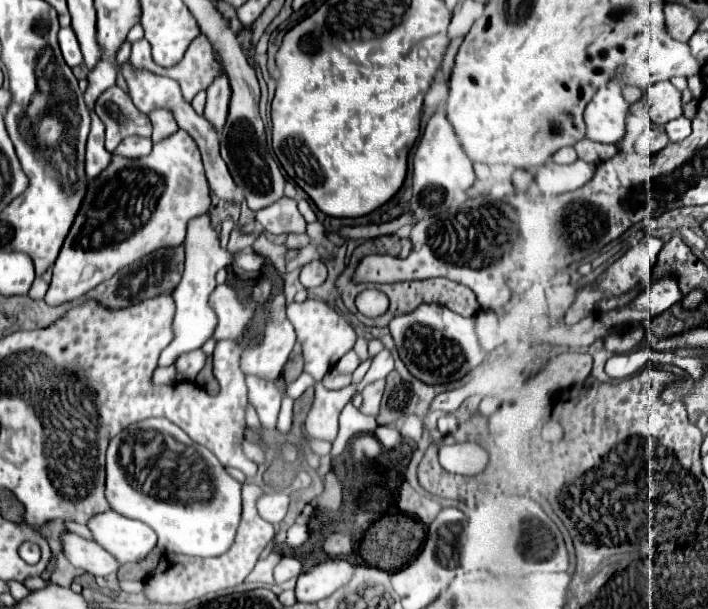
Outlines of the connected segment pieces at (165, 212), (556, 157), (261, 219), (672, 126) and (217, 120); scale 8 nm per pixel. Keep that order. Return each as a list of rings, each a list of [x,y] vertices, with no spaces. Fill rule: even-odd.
[[[177,130],[161,144],[155,144],[149,156],[135,160],[113,156],[109,168],[89,182],[83,206],[53,264],[53,280],[43,300],[47,302],[47,306],[61,306],[65,302],[73,302],[83,294],[87,294],[97,284],[109,280],[115,272],[127,268],[131,262],[141,260],[143,256],[159,248],[179,246],[185,240],[185,228],[189,218],[205,214],[209,208],[211,208],[211,194],[203,172],[201,154],[197,144],[185,130]]]
[[[573,146],[561,148],[561,150],[557,150],[557,152],[553,154],[553,158],[551,158],[551,160],[553,160],[553,162],[557,162],[557,164],[571,164],[573,160],[577,160],[575,148],[573,148]]]
[[[279,198],[275,204],[257,212],[257,224],[271,234],[291,234],[305,232],[305,220],[297,210],[297,200]]]
[[[679,116],[677,120],[671,120],[669,124],[665,124],[665,130],[671,142],[681,142],[691,134],[691,120],[685,116]]]
[[[219,76],[209,88],[207,88],[207,104],[205,104],[205,118],[213,124],[213,128],[217,132],[221,132],[225,120],[227,120],[227,112],[229,112],[229,96],[231,96],[231,88],[229,88],[229,80],[227,76]]]

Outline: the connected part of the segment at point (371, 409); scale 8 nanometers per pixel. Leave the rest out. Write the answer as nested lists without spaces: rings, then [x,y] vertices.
[[[377,380],[377,382],[371,382],[363,388],[361,396],[363,396],[363,412],[365,414],[371,414],[371,416],[377,416],[379,412],[379,402],[381,402],[381,396],[383,396],[383,388],[385,388],[385,382],[383,380]]]

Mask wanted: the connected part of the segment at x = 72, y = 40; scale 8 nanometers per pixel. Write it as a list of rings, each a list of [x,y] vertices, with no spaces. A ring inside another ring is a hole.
[[[61,28],[59,30],[59,46],[61,46],[61,52],[63,52],[63,58],[65,58],[67,66],[75,68],[83,62],[83,54],[81,54],[77,36],[71,28]]]

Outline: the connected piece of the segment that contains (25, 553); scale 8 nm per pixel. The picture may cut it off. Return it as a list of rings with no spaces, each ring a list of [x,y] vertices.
[[[25,542],[23,546],[21,546],[21,550],[19,550],[19,554],[21,554],[21,558],[25,560],[25,562],[37,562],[39,560],[39,550],[37,550],[37,546],[35,544],[31,544],[31,542]]]

